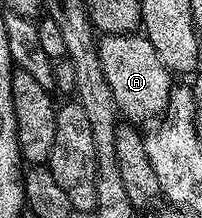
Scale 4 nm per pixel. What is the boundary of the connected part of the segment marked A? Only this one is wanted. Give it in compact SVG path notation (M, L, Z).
M141 33L107 34L97 43L100 68L104 70L104 80L112 90L119 115L126 114L131 123L142 124L145 118L157 119L165 115L170 104L172 89L171 71L156 56L156 48Z

